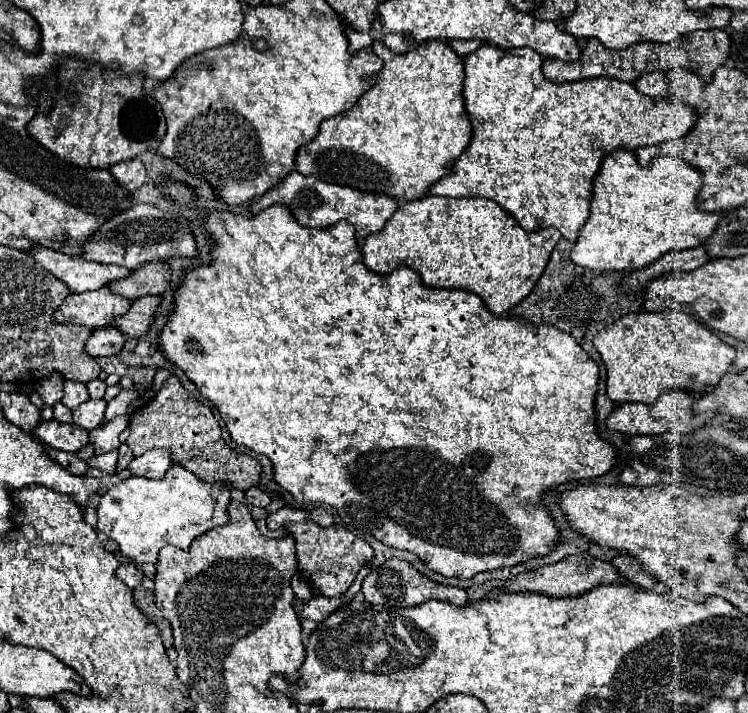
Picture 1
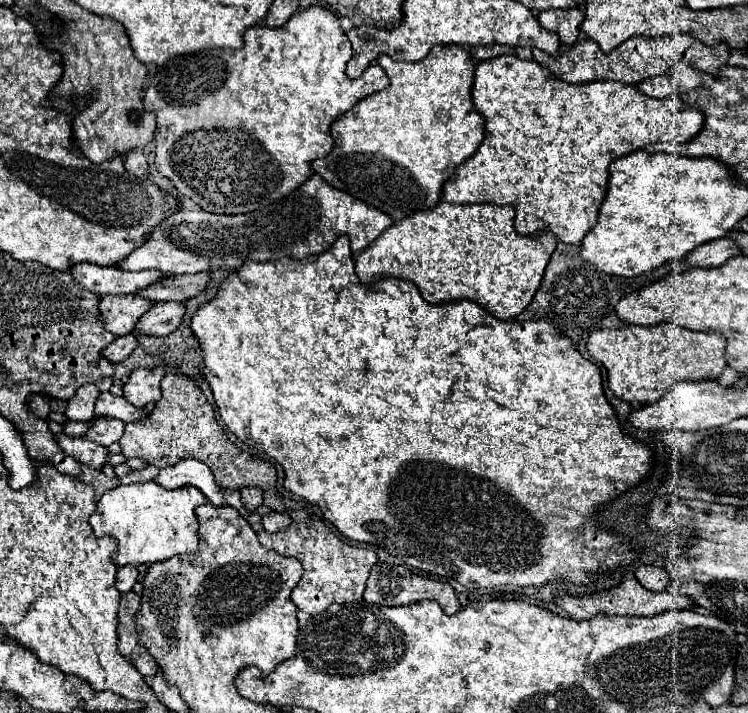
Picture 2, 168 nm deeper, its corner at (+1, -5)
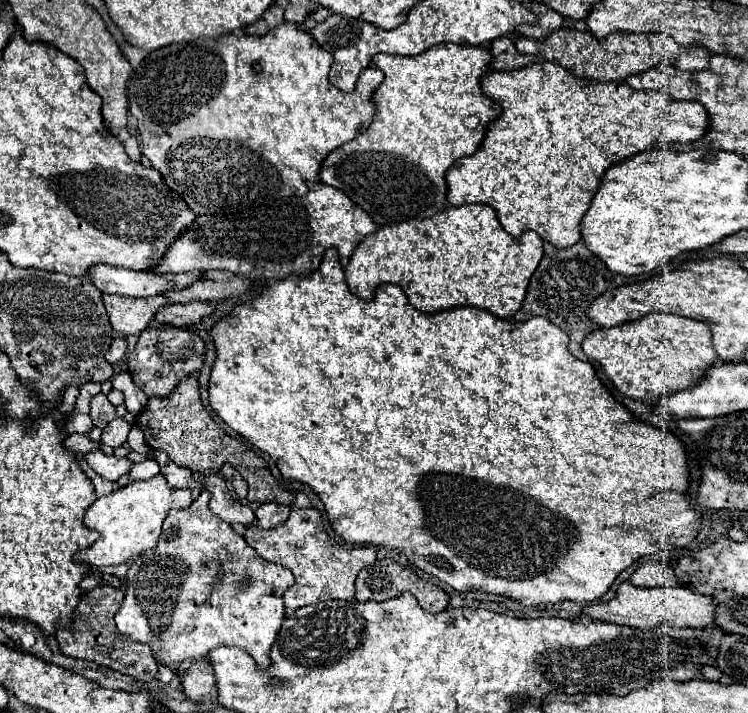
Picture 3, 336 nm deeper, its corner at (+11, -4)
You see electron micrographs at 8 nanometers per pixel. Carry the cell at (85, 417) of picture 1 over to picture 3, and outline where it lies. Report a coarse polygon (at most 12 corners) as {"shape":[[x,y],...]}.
{"shape":[[114,418],[100,436],[100,444],[122,446],[130,424]]}

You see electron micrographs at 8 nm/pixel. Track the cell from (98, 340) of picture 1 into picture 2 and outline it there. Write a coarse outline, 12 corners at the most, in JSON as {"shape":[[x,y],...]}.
{"shape":[[134,335],[116,337],[102,357],[122,363],[138,347]]}

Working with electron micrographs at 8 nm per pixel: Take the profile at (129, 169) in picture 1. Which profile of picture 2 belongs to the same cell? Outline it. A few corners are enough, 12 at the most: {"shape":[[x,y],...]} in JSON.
{"shape":[[142,149],[128,151],[126,169],[138,179],[148,175]]}

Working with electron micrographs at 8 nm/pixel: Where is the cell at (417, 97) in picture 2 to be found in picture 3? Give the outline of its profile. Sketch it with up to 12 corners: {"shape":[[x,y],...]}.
{"shape":[[486,48],[376,54],[374,118],[320,182],[378,226],[446,208],[498,104]]}

